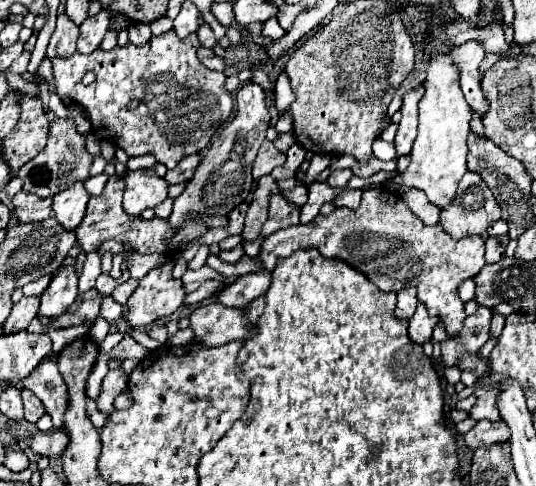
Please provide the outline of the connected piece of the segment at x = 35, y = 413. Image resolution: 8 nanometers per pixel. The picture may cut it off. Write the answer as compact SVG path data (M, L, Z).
M23 388L21 394L23 394L23 404L25 404L25 420L27 420L27 422L37 422L37 420L45 414L43 404L41 404L39 398L37 398L31 390L27 390L27 388Z

